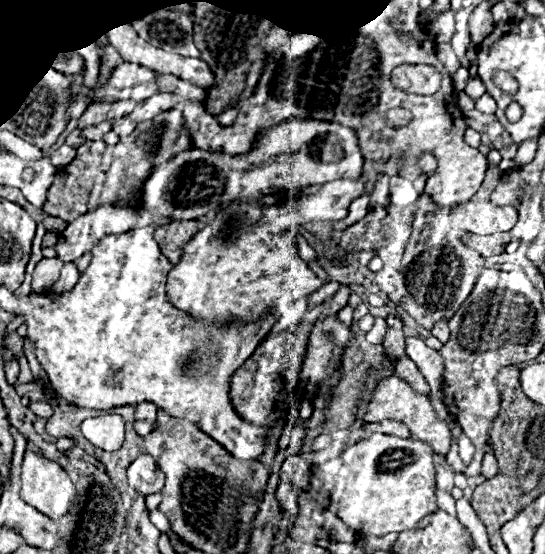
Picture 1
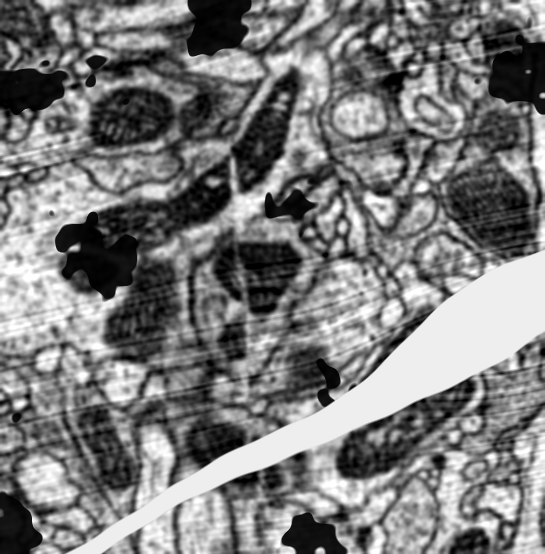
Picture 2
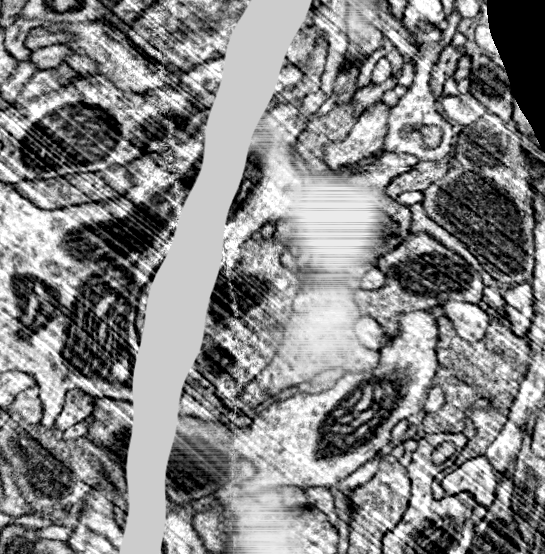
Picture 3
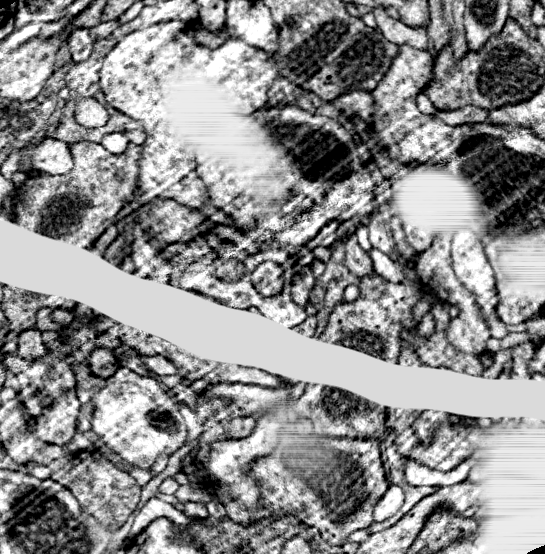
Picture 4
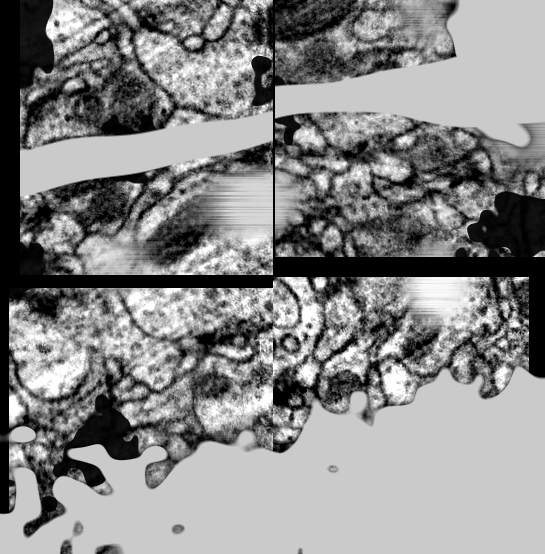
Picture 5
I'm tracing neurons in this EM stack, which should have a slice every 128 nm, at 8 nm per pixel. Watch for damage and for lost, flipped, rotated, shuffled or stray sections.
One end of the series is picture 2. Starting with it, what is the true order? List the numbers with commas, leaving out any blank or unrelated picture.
2, 3, 1, 4, 5

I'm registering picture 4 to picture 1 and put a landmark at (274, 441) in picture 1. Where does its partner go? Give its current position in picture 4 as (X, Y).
(146, 264)

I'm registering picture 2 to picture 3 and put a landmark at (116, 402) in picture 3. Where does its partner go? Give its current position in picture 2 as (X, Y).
(169, 394)

